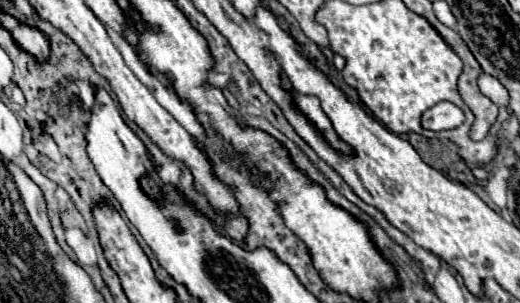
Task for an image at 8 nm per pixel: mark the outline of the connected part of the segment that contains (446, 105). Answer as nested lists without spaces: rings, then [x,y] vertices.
[[[438,102],[436,106],[432,106],[430,110],[426,110],[422,114],[422,126],[426,130],[450,130],[456,128],[458,122],[462,122],[458,118],[458,110],[452,102]]]

